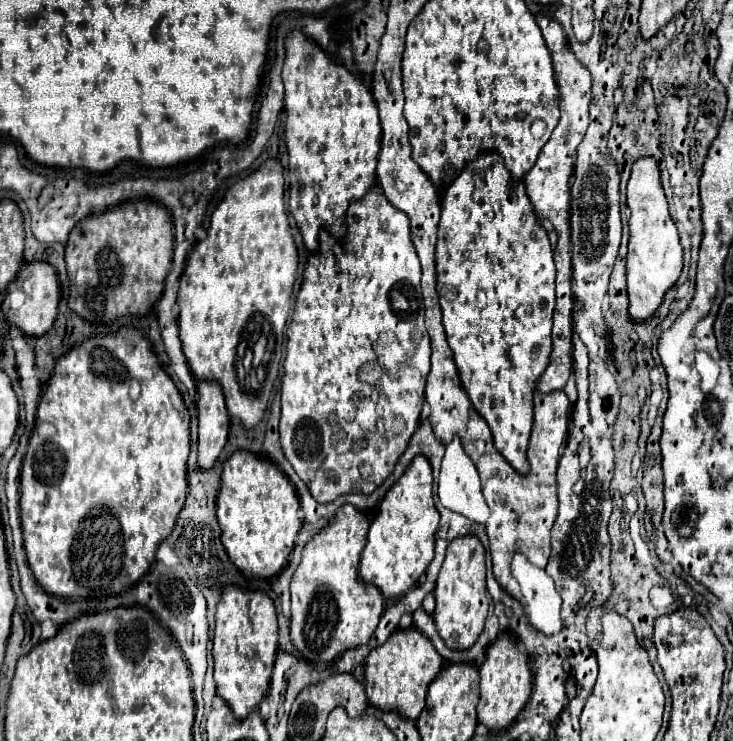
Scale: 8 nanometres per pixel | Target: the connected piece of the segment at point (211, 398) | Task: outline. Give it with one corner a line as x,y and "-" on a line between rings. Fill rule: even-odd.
199,381
199,467
211,469
223,451
229,435
229,415
219,383

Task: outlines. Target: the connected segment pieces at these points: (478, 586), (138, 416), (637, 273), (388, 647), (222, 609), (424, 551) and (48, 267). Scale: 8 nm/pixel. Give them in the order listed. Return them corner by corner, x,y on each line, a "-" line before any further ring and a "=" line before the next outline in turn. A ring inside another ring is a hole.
463,535
453,539
453,543
447,547
447,557
435,585
437,607
433,621
441,639
451,649
469,649
483,631
489,607
485,587
485,555
485,547
477,535
=
121,327
117,333
107,335
95,335
85,339
83,343
75,345
67,355
59,357
51,379
47,381
37,415
35,415
35,429
29,439
29,447
23,459
21,467
21,527
23,527
23,541
25,541
25,553
29,567
35,573
35,579
39,585
57,597
71,597
71,599
105,599
111,595
117,595
119,591
135,585
149,565
155,561
157,545
167,539
171,533
177,515
185,503
187,495
187,455
189,455
189,411
183,403
183,397
179,389
175,387
173,379
163,371
159,365
157,355
153,353
151,343
145,339
141,329
135,327
-
135,377
141,385
141,395
137,401
129,397
129,379
-
45,431
51,431
49,437
45,437
=
651,157
637,159
631,171
631,179
627,183
627,207
631,209
629,217
629,229
631,229
631,239
629,239
629,253
627,253
627,291
629,291
629,317
635,323
643,323
651,319
661,303
663,297
667,295
669,289
673,289
677,277
681,275
683,269
683,249
679,245
679,235
677,227
671,221
671,215
667,211
667,199
661,189
661,179
659,179
659,165
=
397,627
389,639
375,647
365,665
365,691
367,699
377,709
393,709
399,715
409,719
417,719
425,707
427,685
435,679
435,675
443,667
443,657
435,651
431,641
415,627
401,629
=
227,585
217,603
213,635
213,661
217,693
233,707
239,719
253,711
269,689
277,655
277,613
273,601
263,591
=
417,455
399,481
387,491
379,503
377,517
373,519
359,577
381,589
385,597
403,597
425,573
433,559
435,531
439,525
439,511
433,503
433,471
425,455
=
45,261
23,263
19,269
19,277
15,281
11,281
11,285
7,289
7,295
3,299
3,313
25,335
41,337
53,327
53,323
57,319
59,299
61,299
61,291
59,291
59,279
57,279
55,267

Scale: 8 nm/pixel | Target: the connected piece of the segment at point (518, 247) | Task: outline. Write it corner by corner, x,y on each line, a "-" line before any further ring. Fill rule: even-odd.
483,151
477,155
475,161
467,163
441,199
441,221
439,221
439,241
437,241
437,293
439,293
439,301
441,301
447,343
453,351
453,359
455,359
463,389
467,391
477,413
491,427
495,447
499,449
499,453
509,461
509,465
515,471
527,473
527,467
529,467
527,465
527,445
529,445
529,433
531,433
531,425
533,425
533,391
535,391
535,381
547,367
549,353
551,353
551,327
553,327
551,319
553,319
553,311
555,311
555,265
553,265
553,251
551,251
547,231
543,229
539,217
533,211
533,205
531,205
531,199
527,197
523,181
515,183
511,179
509,171
503,165
503,159
495,151

